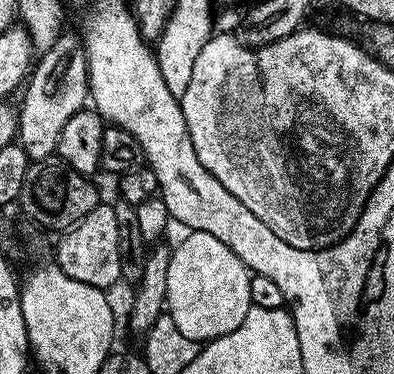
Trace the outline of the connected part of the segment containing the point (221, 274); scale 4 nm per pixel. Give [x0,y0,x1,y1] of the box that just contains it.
[166,232,252,342]

